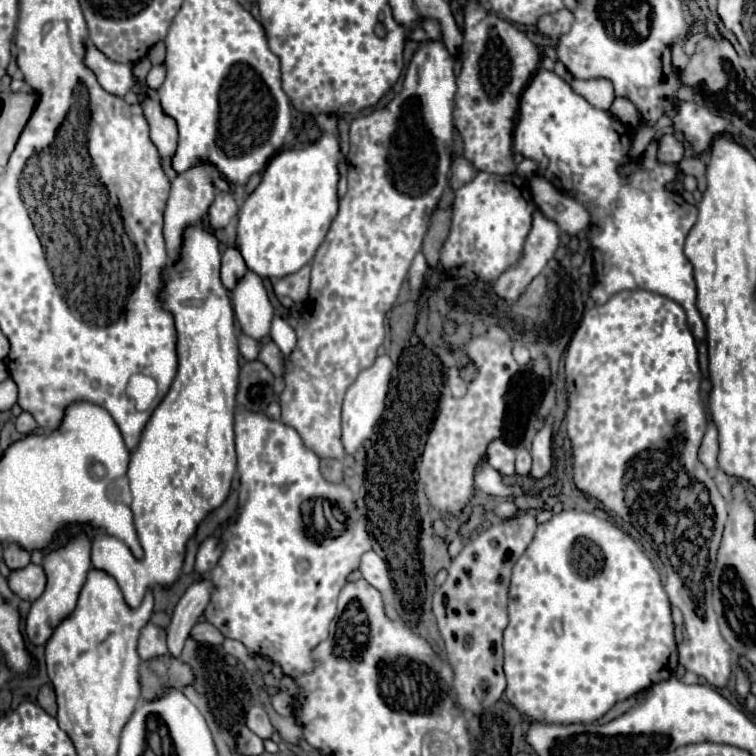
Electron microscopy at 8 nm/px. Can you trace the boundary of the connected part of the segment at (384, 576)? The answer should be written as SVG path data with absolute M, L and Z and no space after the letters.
M367 552L361 558L361 576L373 586L377 588L383 596L391 590L391 578L389 578L389 570L387 564L375 554L375 552Z

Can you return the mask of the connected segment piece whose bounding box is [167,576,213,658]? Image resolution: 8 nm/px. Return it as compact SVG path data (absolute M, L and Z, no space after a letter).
M203 576L201 580L195 580L177 602L167 630L167 648L171 658L181 656L185 640L189 638L189 632L197 624L203 610L207 608L211 594L213 594L213 582Z

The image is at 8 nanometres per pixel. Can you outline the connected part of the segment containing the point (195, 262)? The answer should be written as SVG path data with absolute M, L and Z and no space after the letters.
M193 226L185 230L179 262L175 266L169 266L165 272L163 300L165 300L165 308L175 318L179 370L167 396L149 418L141 434L141 442L131 454L131 462L127 470L129 486L133 494L131 510L133 510L135 530L145 556L141 562L135 560L133 554L129 554L129 548L121 540L107 534L95 538L91 546L93 568L103 570L117 580L129 608L137 608L149 588L155 586L171 588L179 580L189 538L195 534L201 520L225 502L237 468L235 442L233 442L235 438L233 418L235 418L235 396L239 388L239 342L235 336L235 318L233 318L229 292L219 280L219 266L221 266L221 254L217 248L217 238L207 228Z

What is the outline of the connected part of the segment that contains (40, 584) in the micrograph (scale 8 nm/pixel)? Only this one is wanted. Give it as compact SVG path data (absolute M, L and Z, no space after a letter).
M29 564L25 570L15 570L9 576L9 588L27 602L35 602L45 590L45 572L41 566Z

